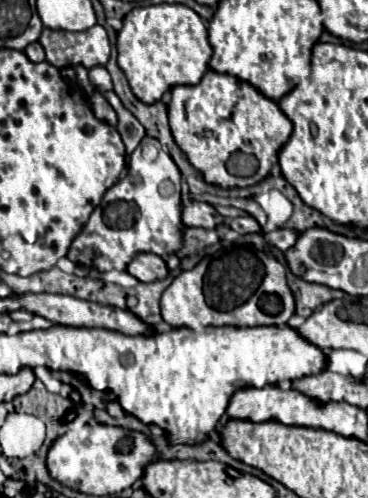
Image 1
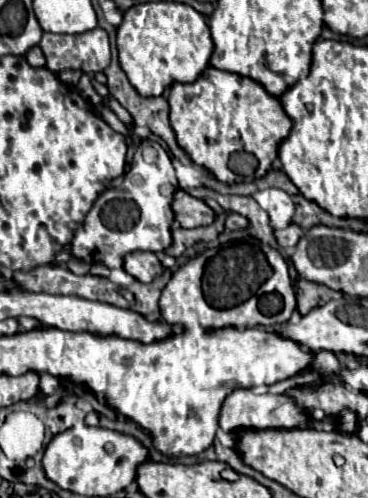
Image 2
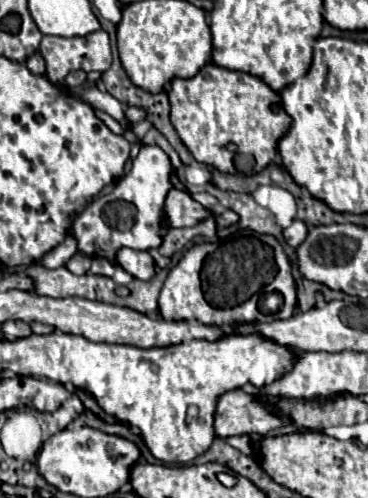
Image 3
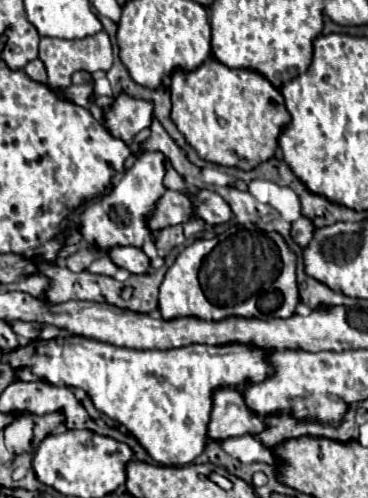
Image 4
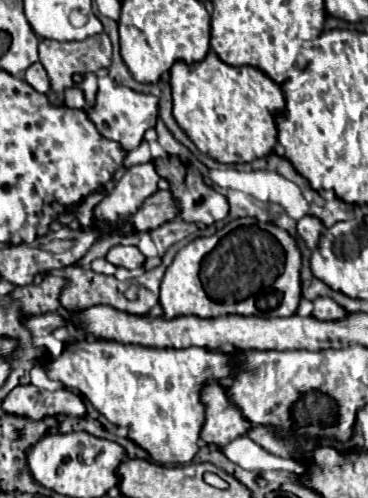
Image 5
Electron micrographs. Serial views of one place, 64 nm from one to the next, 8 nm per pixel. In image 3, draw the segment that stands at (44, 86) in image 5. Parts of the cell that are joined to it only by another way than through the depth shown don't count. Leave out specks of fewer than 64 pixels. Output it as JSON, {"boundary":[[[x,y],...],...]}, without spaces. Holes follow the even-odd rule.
{"boundary":[[[34,52],[34,54],[26,60],[26,66],[28,66],[34,74],[44,74],[44,68],[46,68],[44,58],[40,56],[40,52]]]}

